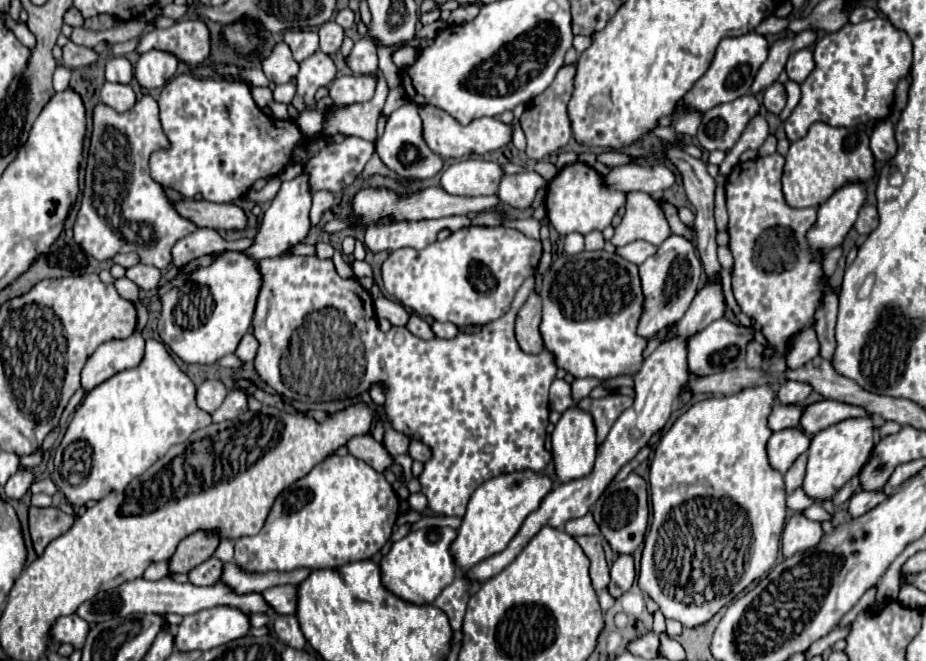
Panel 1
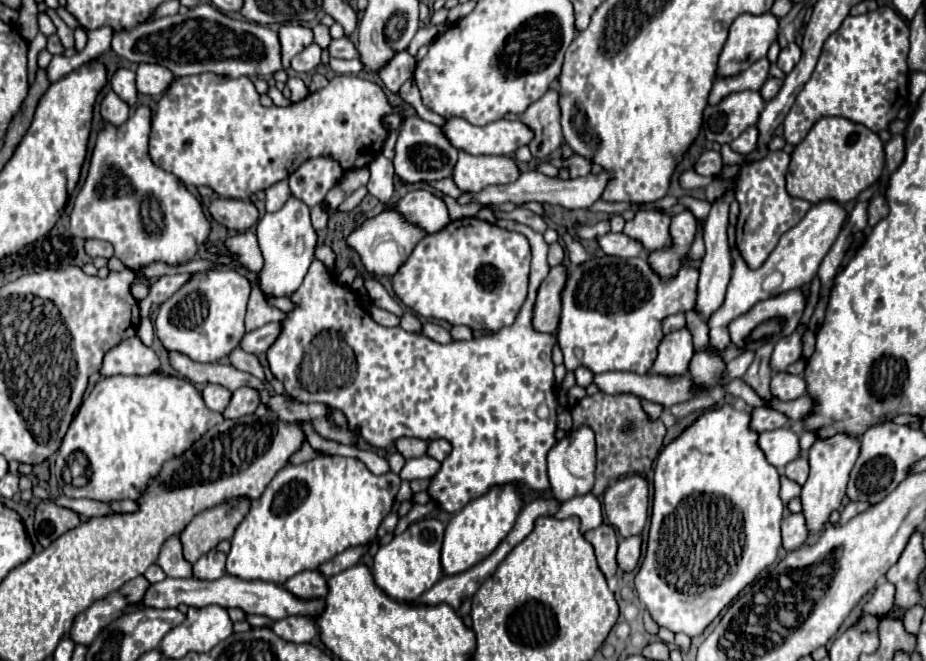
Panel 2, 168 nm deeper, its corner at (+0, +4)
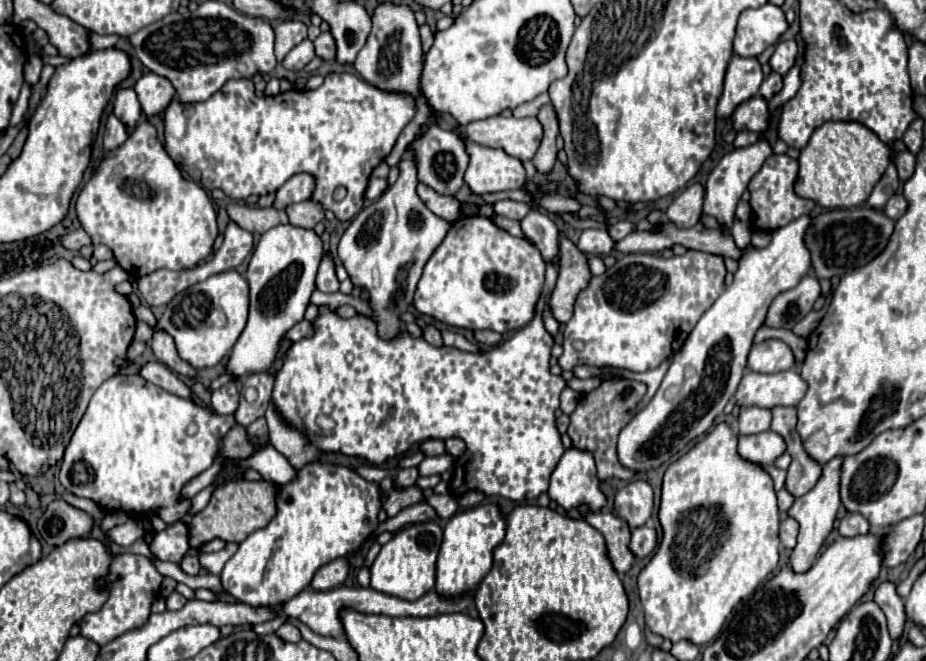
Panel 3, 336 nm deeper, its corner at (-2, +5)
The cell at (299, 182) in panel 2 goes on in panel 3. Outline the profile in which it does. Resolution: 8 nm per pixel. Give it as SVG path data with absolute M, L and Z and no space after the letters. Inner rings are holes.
M298 173L294 177L290 177L276 193L276 201L274 207L276 209L284 209L290 203L300 203L300 201L308 201L314 193L314 177L310 177L310 173Z

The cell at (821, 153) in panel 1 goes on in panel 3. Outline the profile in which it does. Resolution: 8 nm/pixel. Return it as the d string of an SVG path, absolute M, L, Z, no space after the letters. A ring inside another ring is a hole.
M828 121L820 125L798 157L800 173L794 191L826 209L862 205L890 165L890 147L858 121Z

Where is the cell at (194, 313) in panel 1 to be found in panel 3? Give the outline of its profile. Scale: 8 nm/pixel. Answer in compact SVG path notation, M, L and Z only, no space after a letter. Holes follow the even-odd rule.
M222 271L178 293L158 319L158 329L172 335L178 355L196 369L218 365L238 341L248 317L248 281L238 271Z

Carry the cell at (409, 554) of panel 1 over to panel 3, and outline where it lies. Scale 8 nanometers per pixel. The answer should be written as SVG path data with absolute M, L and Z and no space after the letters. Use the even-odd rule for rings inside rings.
M434 521L408 525L398 531L386 545L382 545L378 557L374 559L370 573L372 573L372 587L380 593L390 593L394 597L402 597L414 601L414 597L422 597L434 589L436 583L436 557L442 543L442 527Z

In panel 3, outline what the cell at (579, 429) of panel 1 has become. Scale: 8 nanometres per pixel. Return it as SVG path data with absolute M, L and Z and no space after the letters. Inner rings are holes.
M566 449L564 455L560 457L558 465L552 471L550 477L550 489L548 495L552 501L556 501L564 509L576 509L580 503L586 503L592 511L600 511L600 507L606 503L606 497L600 491L600 481L596 475L596 463L594 455L588 449Z

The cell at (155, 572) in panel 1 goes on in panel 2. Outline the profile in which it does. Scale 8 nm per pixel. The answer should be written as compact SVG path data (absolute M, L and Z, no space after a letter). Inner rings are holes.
M176 536L168 538L164 542L160 556L158 556L158 564L162 566L166 576L172 576L172 578L190 578L192 576L192 564L182 556L182 546Z

